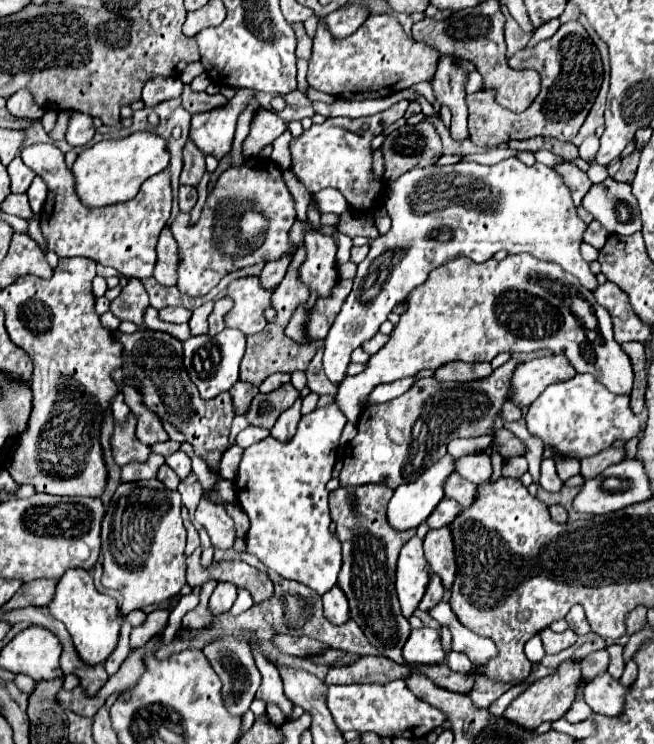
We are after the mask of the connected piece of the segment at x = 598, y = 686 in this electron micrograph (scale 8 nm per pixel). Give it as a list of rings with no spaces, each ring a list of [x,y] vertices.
[[[604,673],[584,685],[582,697],[594,713],[606,715],[606,717],[616,717],[616,715],[620,715],[620,711],[624,711],[626,693],[628,693],[628,687],[624,687],[620,681],[612,679],[608,673]]]

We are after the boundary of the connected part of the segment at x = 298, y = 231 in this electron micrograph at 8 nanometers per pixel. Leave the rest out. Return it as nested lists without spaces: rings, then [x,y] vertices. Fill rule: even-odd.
[[[296,221],[296,223],[294,223],[294,227],[292,227],[292,231],[290,231],[290,239],[292,239],[296,245],[300,245],[300,243],[302,243],[304,233],[306,233],[306,231],[310,231],[310,229],[312,229],[312,225],[310,225],[310,223]]]

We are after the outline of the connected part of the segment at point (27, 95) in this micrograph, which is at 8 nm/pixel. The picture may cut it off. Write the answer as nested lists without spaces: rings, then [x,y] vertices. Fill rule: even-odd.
[[[26,89],[8,97],[6,109],[10,115],[18,118],[41,118],[45,113],[45,109],[35,103],[32,94]]]

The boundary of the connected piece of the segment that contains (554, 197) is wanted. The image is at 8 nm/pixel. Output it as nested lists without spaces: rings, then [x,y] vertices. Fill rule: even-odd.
[[[510,157],[492,167],[474,161],[462,161],[444,167],[440,165],[414,167],[406,171],[402,177],[398,177],[394,183],[388,183],[384,195],[384,207],[392,219],[392,229],[370,243],[370,253],[358,265],[358,273],[354,277],[354,289],[344,301],[342,311],[338,313],[328,337],[324,339],[326,345],[324,371],[334,385],[340,385],[340,381],[346,377],[352,351],[360,347],[364,341],[372,339],[372,335],[376,335],[376,331],[380,329],[382,321],[386,321],[394,305],[402,303],[414,287],[422,285],[432,269],[456,257],[468,257],[476,263],[484,263],[500,249],[508,253],[530,253],[542,261],[558,263],[564,271],[572,273],[586,289],[594,291],[598,287],[596,275],[590,271],[590,267],[580,255],[582,235],[588,225],[578,217],[578,213],[574,213],[576,207],[560,173],[542,163],[534,163],[532,167],[526,167],[516,157]],[[408,227],[414,227],[412,247],[408,241],[410,235]]]

